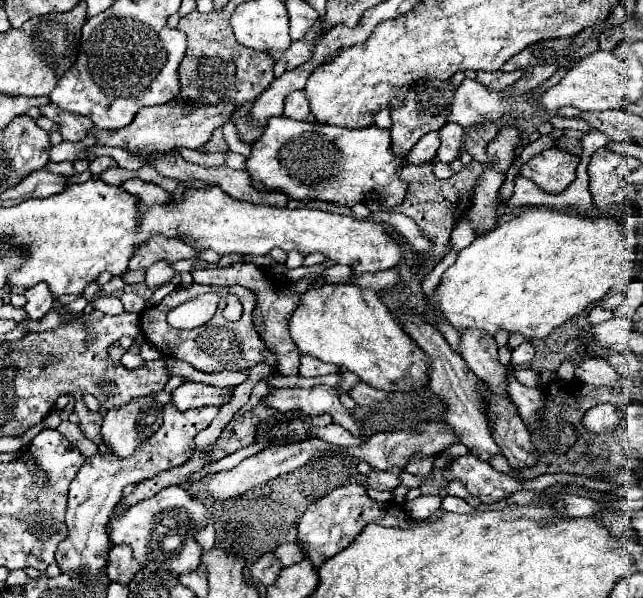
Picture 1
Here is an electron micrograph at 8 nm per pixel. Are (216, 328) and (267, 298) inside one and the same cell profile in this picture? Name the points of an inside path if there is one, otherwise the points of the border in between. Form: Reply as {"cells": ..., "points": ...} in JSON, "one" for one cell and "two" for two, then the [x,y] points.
{"cells":"two","points":[[194,282],[212,286],[240,285],[255,292],[257,306],[255,307],[253,321],[259,337],[261,337],[266,345],[266,352]]}

